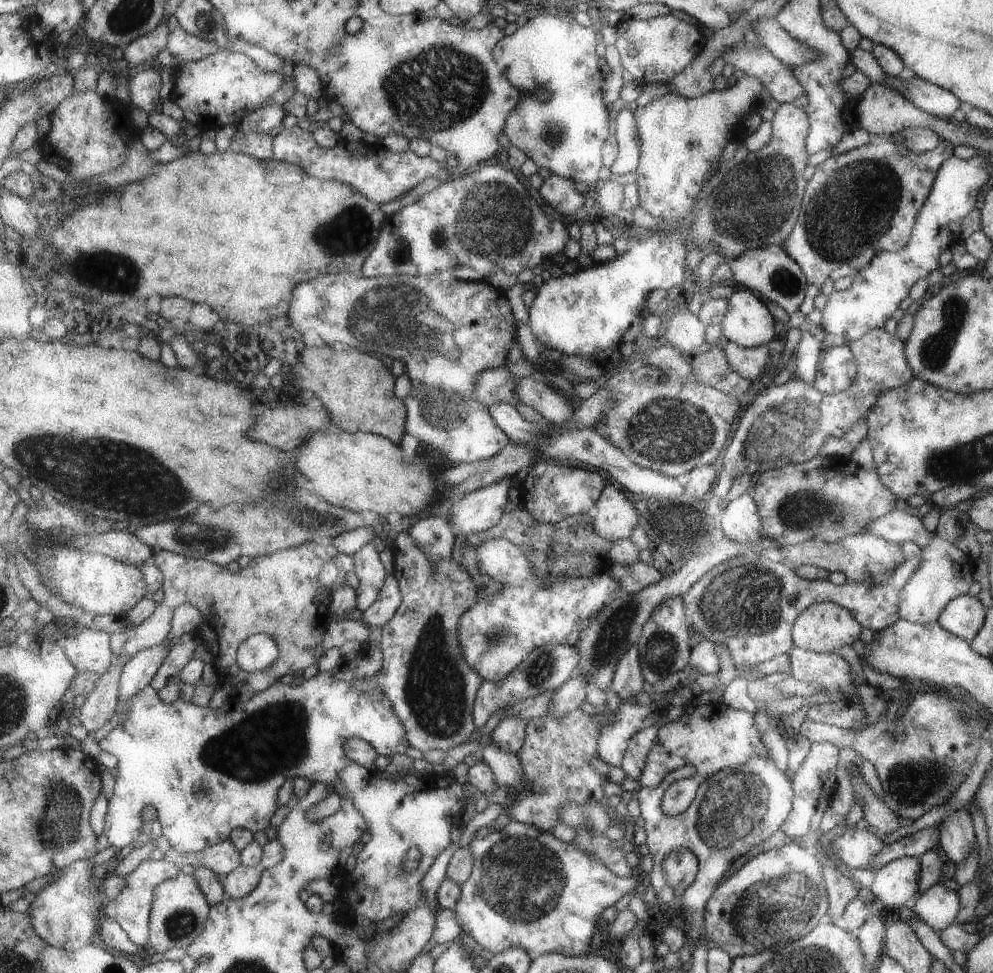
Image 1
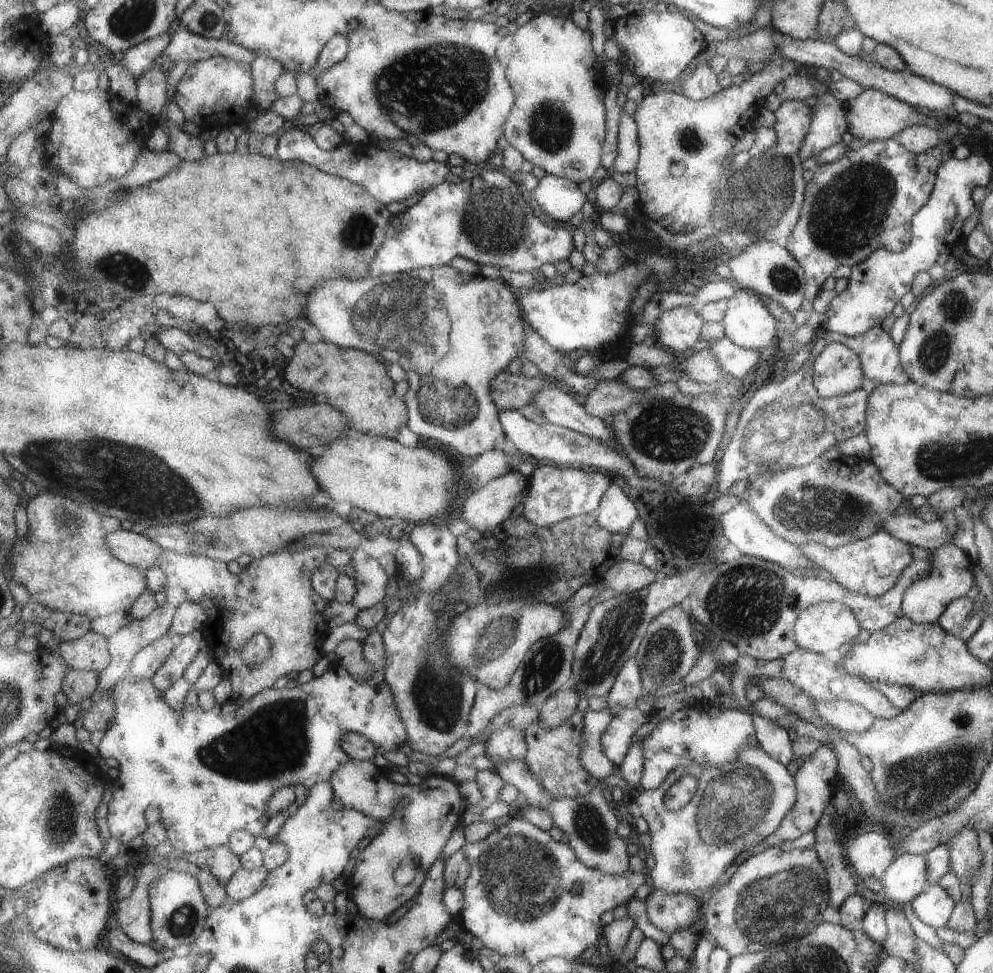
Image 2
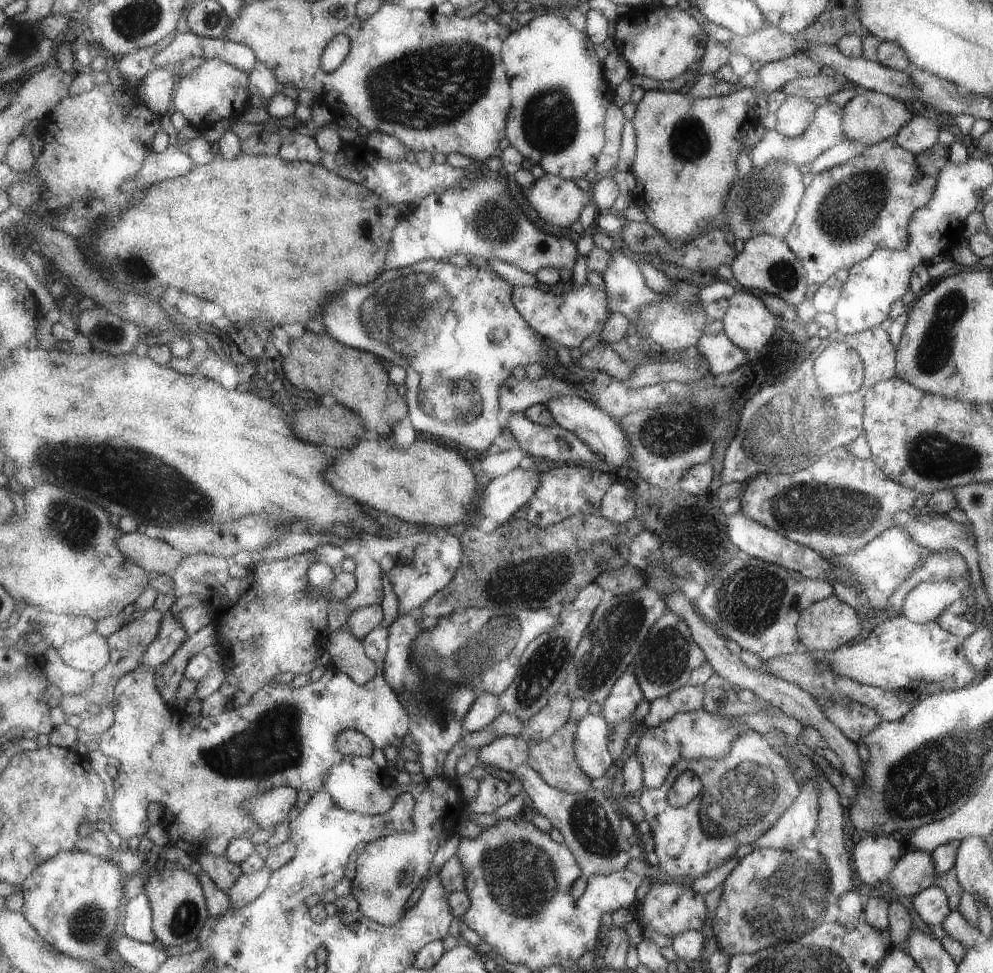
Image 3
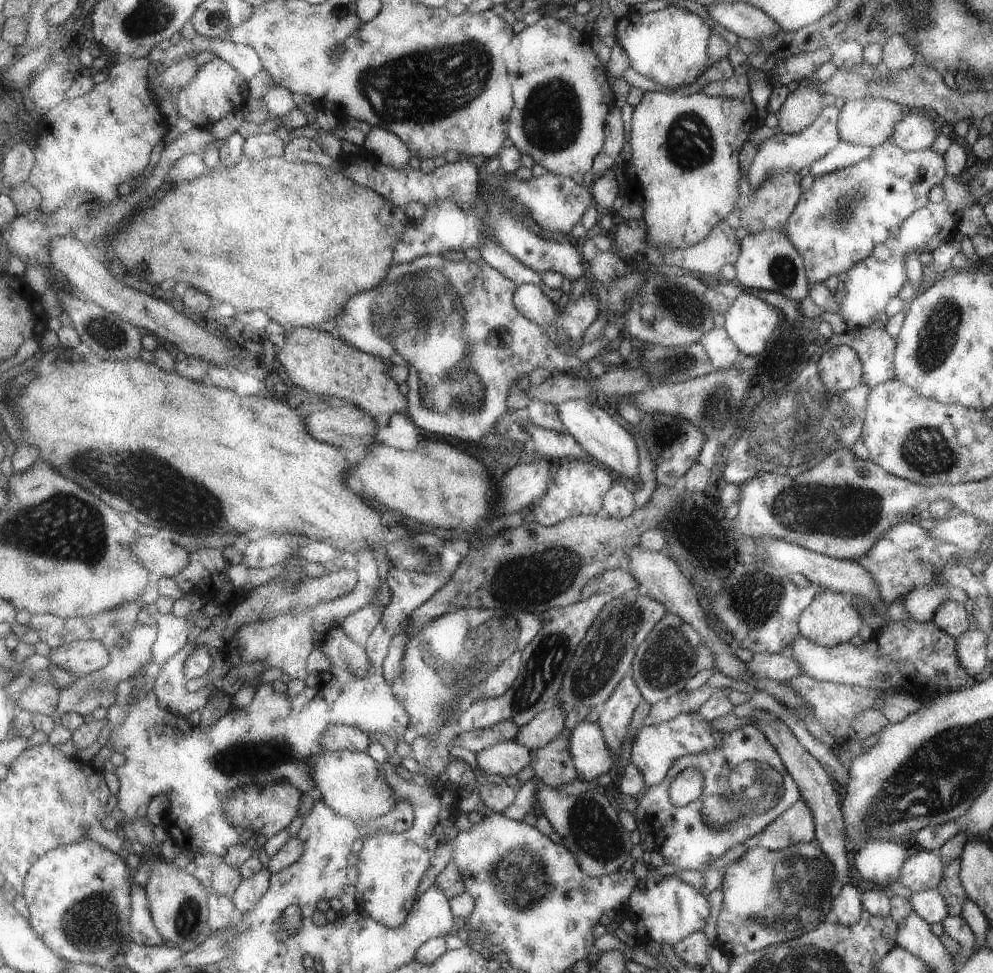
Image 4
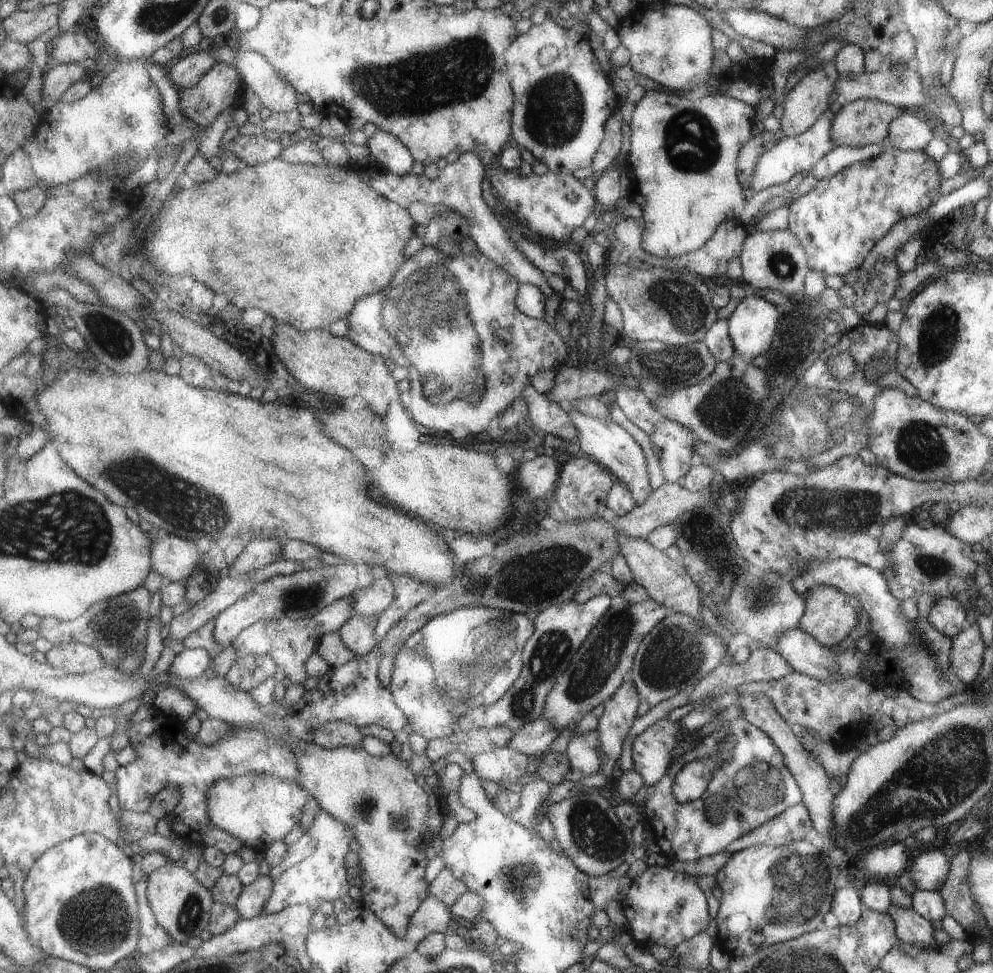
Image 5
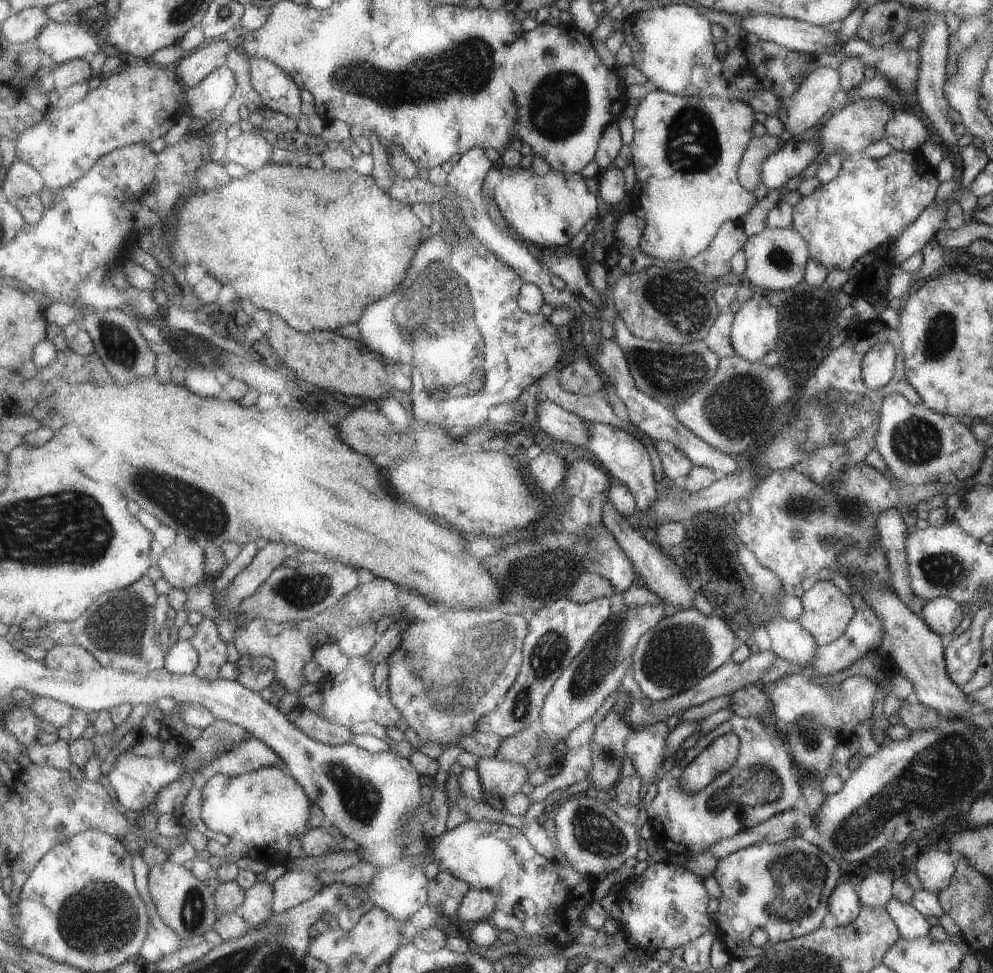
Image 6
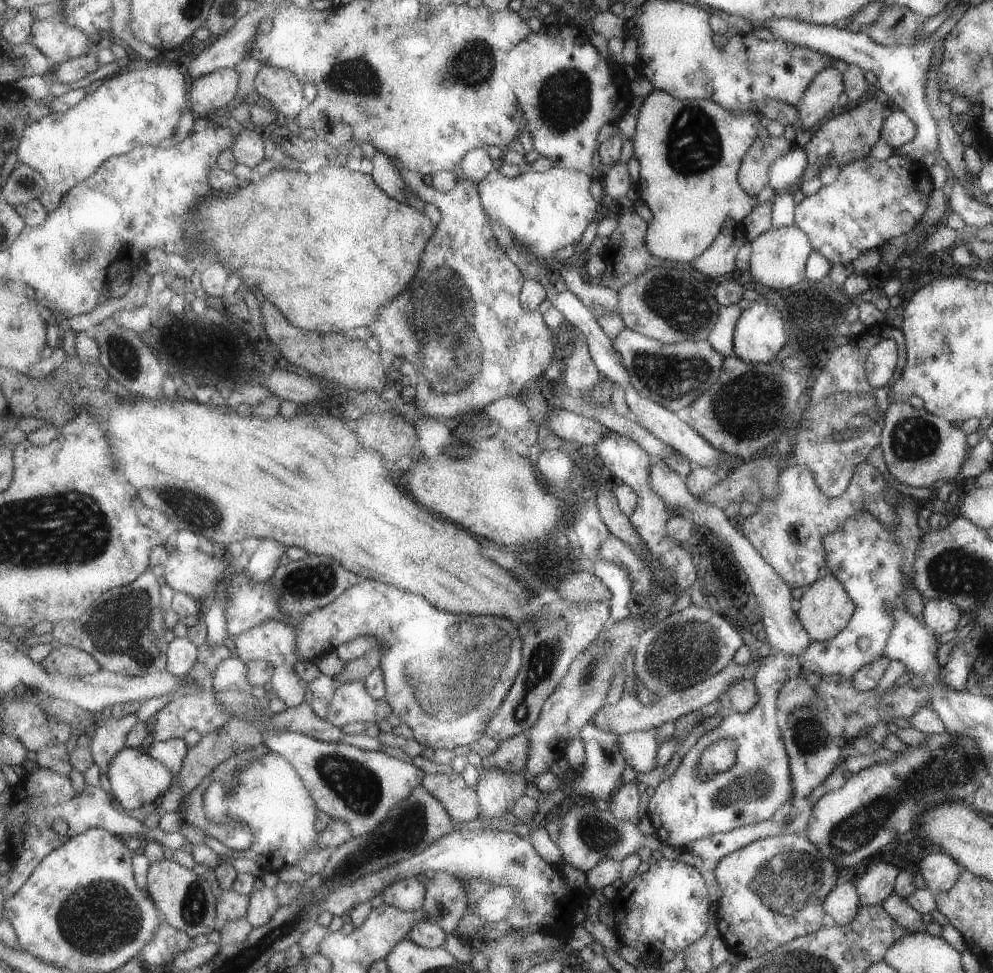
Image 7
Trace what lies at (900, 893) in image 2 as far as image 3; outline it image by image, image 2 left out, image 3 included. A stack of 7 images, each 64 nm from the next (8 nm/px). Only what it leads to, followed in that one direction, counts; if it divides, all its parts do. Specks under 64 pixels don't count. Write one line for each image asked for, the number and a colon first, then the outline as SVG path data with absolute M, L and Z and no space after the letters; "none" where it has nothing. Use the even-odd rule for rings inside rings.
3: M907 850L903 852L901 860L895 864L893 872L889 874L889 886L893 888L893 894L887 896L889 900L897 900L897 896L917 896L935 882L933 872L933 858L931 854Z

